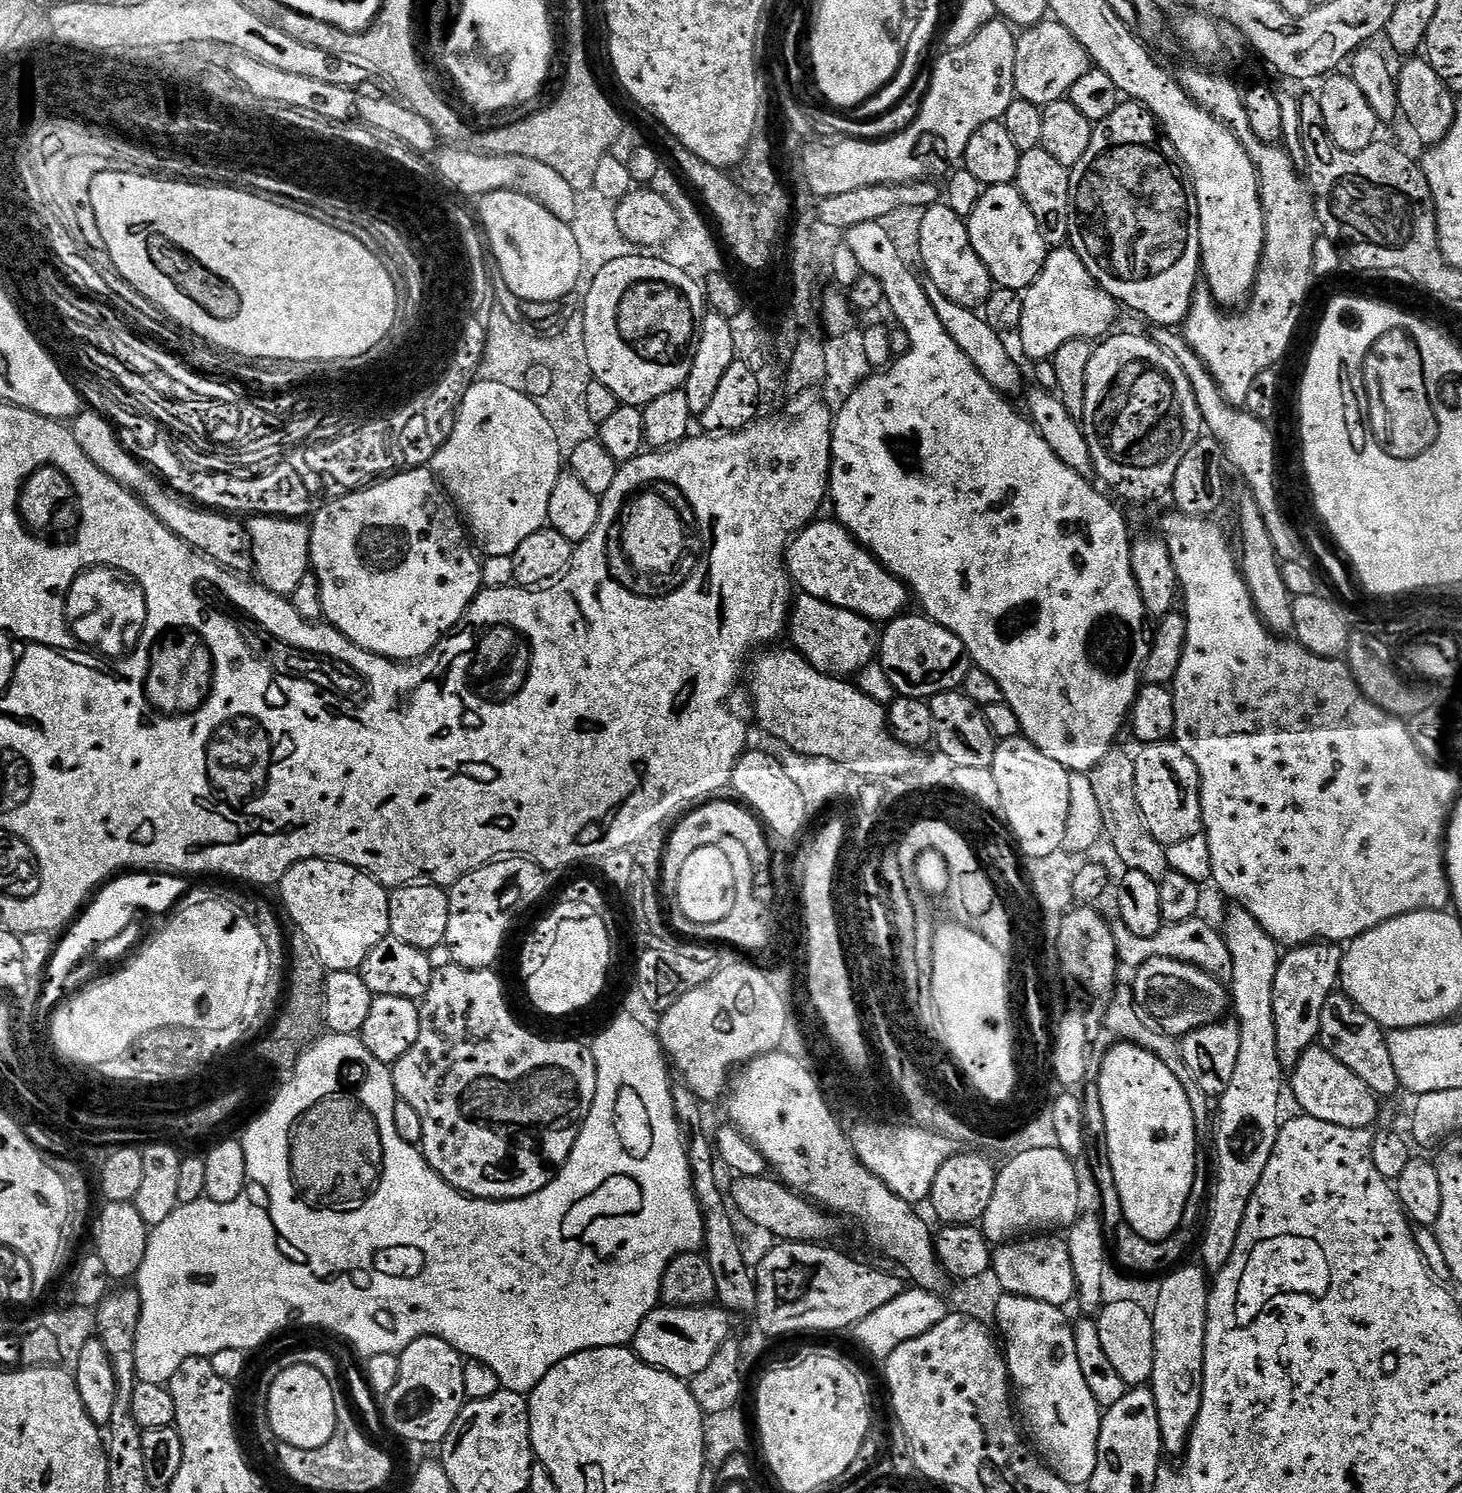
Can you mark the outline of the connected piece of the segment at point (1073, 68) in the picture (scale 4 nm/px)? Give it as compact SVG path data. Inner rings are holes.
M1054 18L1025 27L1016 41L1014 58L1017 97L1041 106L1065 99L1074 82L1078 82L1078 78L1082 78L1089 67L1088 51L1080 45L1078 38L1074 38L1074 34L1070 34L1070 30L1066 30L1066 26Z

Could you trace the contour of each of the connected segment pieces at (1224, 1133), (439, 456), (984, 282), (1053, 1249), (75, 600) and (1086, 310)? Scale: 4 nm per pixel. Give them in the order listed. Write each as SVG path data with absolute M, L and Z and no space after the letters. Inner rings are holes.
M1239 906L1229 907L1224 916L1222 933L1233 958L1234 976L1230 983L1230 1000L1240 1026L1238 1066L1230 1090L1218 1100L1218 1123L1214 1128L1214 1191L1210 1196L1212 1213L1200 1248L1203 1267L1219 1270L1228 1264L1238 1242L1246 1206L1262 1182L1262 1170L1274 1154L1276 1139L1282 1127L1280 1091L1286 1088L1286 1069L1278 1058L1278 1034L1274 1030L1274 978L1280 969L1281 945L1275 944L1258 926L1254 914ZM1220 1104L1220 1108L1219 1108ZM1216 1192L1216 1193L1215 1193Z
M476 380L470 383L459 403L458 411L454 416L455 420L456 425L453 426L452 433L450 431L447 433L446 439L437 447L433 455L430 471L442 485L444 491L448 493L452 503L456 505L461 517L466 521L467 531L470 533L471 539L478 545L479 551L485 557L511 557L518 550L518 546L522 546L522 542L526 542L526 538L530 538L530 534L534 534L539 528L548 524L550 494L554 490L554 482L560 477L562 471L562 465L560 465L562 453L558 438L554 438L554 430L550 430L550 422L546 422L546 414L542 414L539 403L535 399L528 396L525 391L512 389L509 385L502 385L501 382Z
M947 203L933 204L923 209L921 220L921 263L932 279L932 288L950 302L963 308L979 309L988 300L994 287L992 275L970 242L965 217L954 214Z
M1036 1234L1031 1238L1020 1238L1015 1242L1005 1242L992 1253L991 1275L996 1275L998 1283L1009 1296L1025 1296L1038 1302L1046 1302L1055 1308L1064 1308L1076 1300L1076 1279L1074 1278L1074 1262L1070 1262L1070 1250L1067 1239L1060 1240L1056 1234Z
M93 565L86 566L84 569L76 575L75 578L69 579L67 585L64 589L64 598L67 602L67 606L65 608L64 615L64 626L65 631L68 632L68 638L71 640L70 647L74 650L79 651L83 655L91 655L91 654L108 654L108 662L112 662L112 666L123 665L128 662L128 658L132 658L132 656L136 656L136 651L138 651L138 646L143 643L144 632L146 630L146 626L144 623L146 622L146 618L148 617L148 600L145 598L143 592L140 591L135 580L128 578L125 579L125 584L100 584L100 574L102 574L100 568L95 568Z
M1061 246L1049 251L1038 278L1023 289L1024 305L1018 339L1024 352L1032 360L1051 361L1058 346L1071 340L1099 341L1113 331L1118 302L1082 262L1075 247ZM1112 328L1112 329L1111 329Z

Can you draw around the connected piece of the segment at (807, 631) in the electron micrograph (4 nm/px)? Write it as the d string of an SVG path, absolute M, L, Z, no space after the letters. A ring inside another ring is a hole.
M804 593L798 598L790 610L788 634L792 636L793 647L816 669L828 675L851 676L875 659L880 634L877 625L868 617Z

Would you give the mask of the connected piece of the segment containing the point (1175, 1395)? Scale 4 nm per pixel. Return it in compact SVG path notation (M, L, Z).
M1177 1267L1161 1279L1157 1309L1151 1315L1154 1332L1154 1370L1150 1387L1158 1406L1158 1426L1164 1452L1179 1457L1187 1449L1202 1406L1204 1347L1210 1276L1203 1267Z

